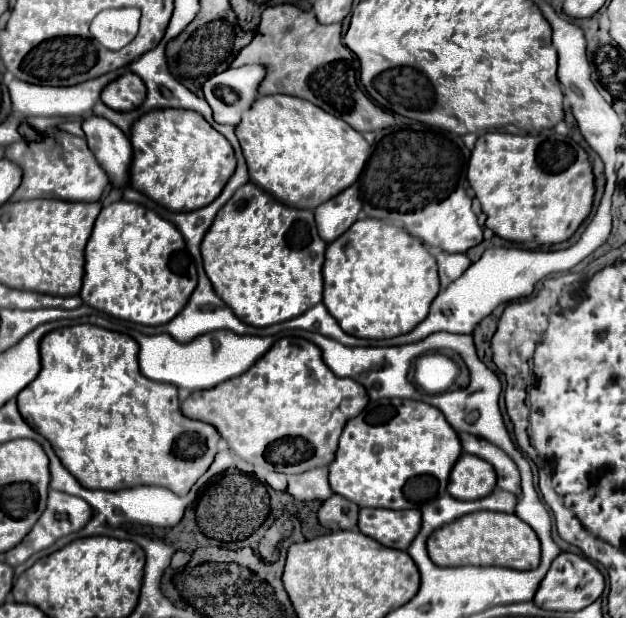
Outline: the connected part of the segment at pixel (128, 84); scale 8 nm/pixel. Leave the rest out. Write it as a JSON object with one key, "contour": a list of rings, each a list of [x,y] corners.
{"contour":[[[125,73],[103,89],[101,99],[107,107],[115,111],[133,111],[143,103],[145,91],[147,89],[143,87],[143,81],[139,79],[139,75]]]}

